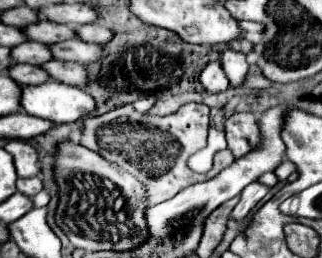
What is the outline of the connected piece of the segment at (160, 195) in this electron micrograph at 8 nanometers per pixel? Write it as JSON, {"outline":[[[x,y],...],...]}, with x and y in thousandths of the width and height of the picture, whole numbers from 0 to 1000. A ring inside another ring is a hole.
{"outline":[[[578,399],[547,438],[516,453],[472,453],[422,438],[410,407],[379,407],[342,438],[304,453],[261,461],[261,508],[248,554],[317,609],[373,632],[391,647],[422,694],[441,694],[460,733],[466,795],[503,787],[540,764],[571,725],[590,725],[621,702],[646,702],[671,686],[689,655],[727,632],[714,585],[677,585],[665,601],[665,647],[646,671],[602,671],[584,647],[590,601],[640,570],[646,492],[652,492],[652,422],[627,399]]]}

